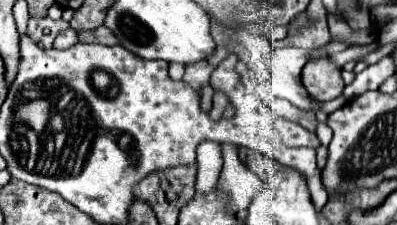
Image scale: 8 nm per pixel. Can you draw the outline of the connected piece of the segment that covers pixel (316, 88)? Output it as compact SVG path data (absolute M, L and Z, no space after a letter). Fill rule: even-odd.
M328 58L308 62L302 70L302 84L306 86L310 96L320 102L334 100L344 90L344 80L340 76L340 70L334 64L330 64Z

